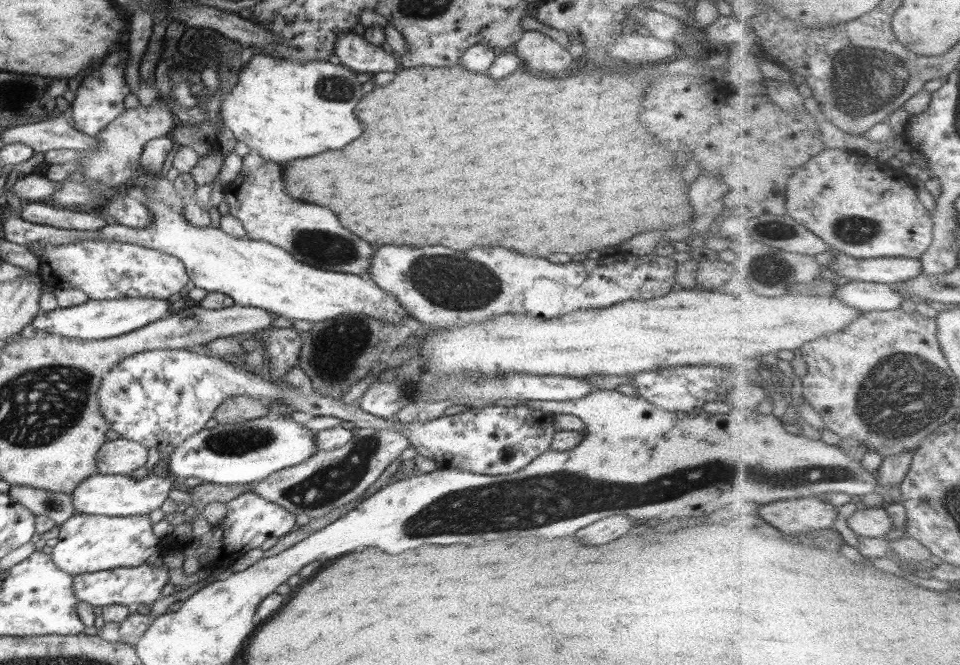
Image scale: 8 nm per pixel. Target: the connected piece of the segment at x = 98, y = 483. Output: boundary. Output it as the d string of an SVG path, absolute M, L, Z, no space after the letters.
M150 473L138 480L130 475L94 474L86 480L82 480L72 495L72 505L78 513L98 516L145 516L154 510L161 508L164 500L168 498L168 492L176 486L177 480L172 477L162 478Z

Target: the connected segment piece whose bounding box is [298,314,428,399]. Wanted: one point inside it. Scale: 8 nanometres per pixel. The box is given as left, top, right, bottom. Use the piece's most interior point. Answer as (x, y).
(363, 339)

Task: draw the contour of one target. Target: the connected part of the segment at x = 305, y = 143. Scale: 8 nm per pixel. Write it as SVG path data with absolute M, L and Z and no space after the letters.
M254 55L250 62L242 68L240 78L238 78L238 82L234 88L232 88L232 91L224 94L220 114L223 123L232 130L236 140L244 142L251 150L258 152L262 158L266 158L265 160L282 166L292 162L292 160L299 160L298 158L310 158L310 156L322 154L322 152L326 152L326 150L338 150L338 148L346 146L346 144L350 144L352 140L356 140L356 138L364 132L364 130L362 130L364 126L358 122L358 118L356 118L356 114L354 114L354 106L360 102L362 96L364 96L364 90L362 90L362 84L357 80L357 73L346 66L334 66L334 64L328 61L313 61L305 64L297 64L285 59L274 59L267 55Z

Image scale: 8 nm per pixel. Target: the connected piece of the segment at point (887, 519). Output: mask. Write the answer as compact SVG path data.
M863 508L851 516L848 525L857 536L882 538L892 532L895 521L885 508Z

